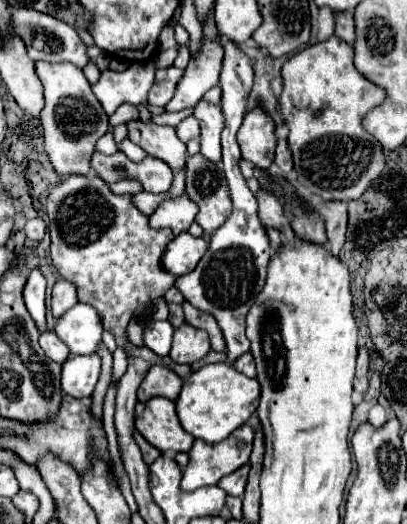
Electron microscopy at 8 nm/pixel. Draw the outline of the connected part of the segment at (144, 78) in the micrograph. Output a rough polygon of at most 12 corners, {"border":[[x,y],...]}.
{"border":[[152,61],[106,69],[92,91],[108,115],[122,103],[148,105]]}

